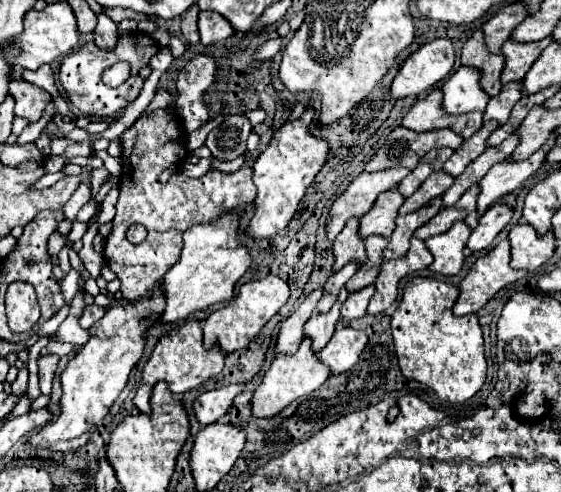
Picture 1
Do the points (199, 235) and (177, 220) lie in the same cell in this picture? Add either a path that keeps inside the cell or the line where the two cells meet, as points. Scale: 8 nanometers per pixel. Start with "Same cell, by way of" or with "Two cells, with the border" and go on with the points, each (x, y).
Two cells, with the border (163, 277), (179, 260), (183, 244), (182, 236), (187, 229), (195, 225), (212, 223), (219, 217), (223, 217), (223, 215), (239, 214)

